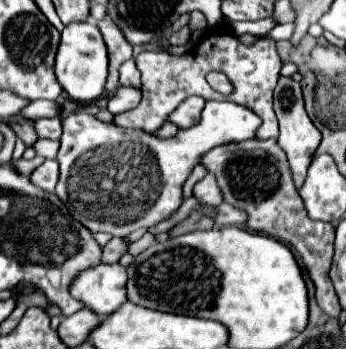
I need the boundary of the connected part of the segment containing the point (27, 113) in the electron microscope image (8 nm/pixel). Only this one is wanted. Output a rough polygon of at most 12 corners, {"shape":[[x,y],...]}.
{"shape":[[33,100],[19,116],[33,122],[57,118],[59,102]]}

